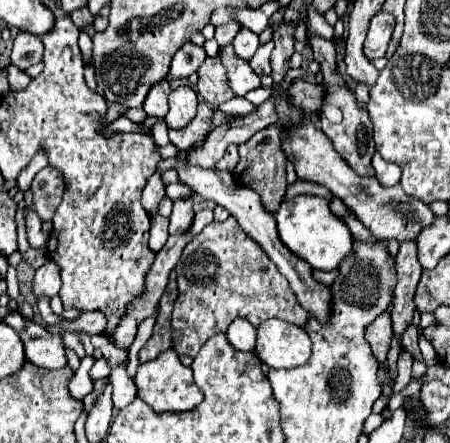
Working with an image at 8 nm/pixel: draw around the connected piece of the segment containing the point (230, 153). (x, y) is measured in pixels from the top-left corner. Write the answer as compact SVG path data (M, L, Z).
M229 146L227 152L225 152L225 156L221 158L221 162L217 164L217 170L233 172L235 166L237 166L237 158L239 158L239 154L237 154L237 146Z

